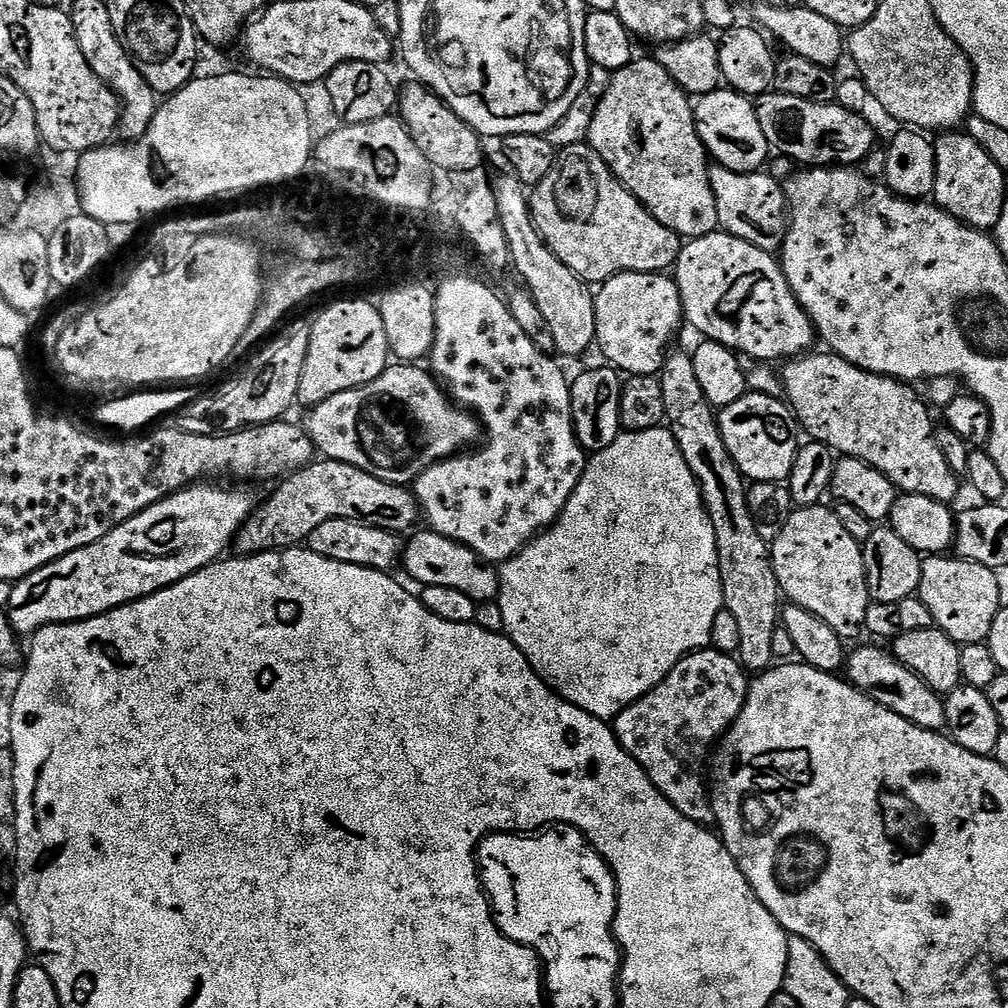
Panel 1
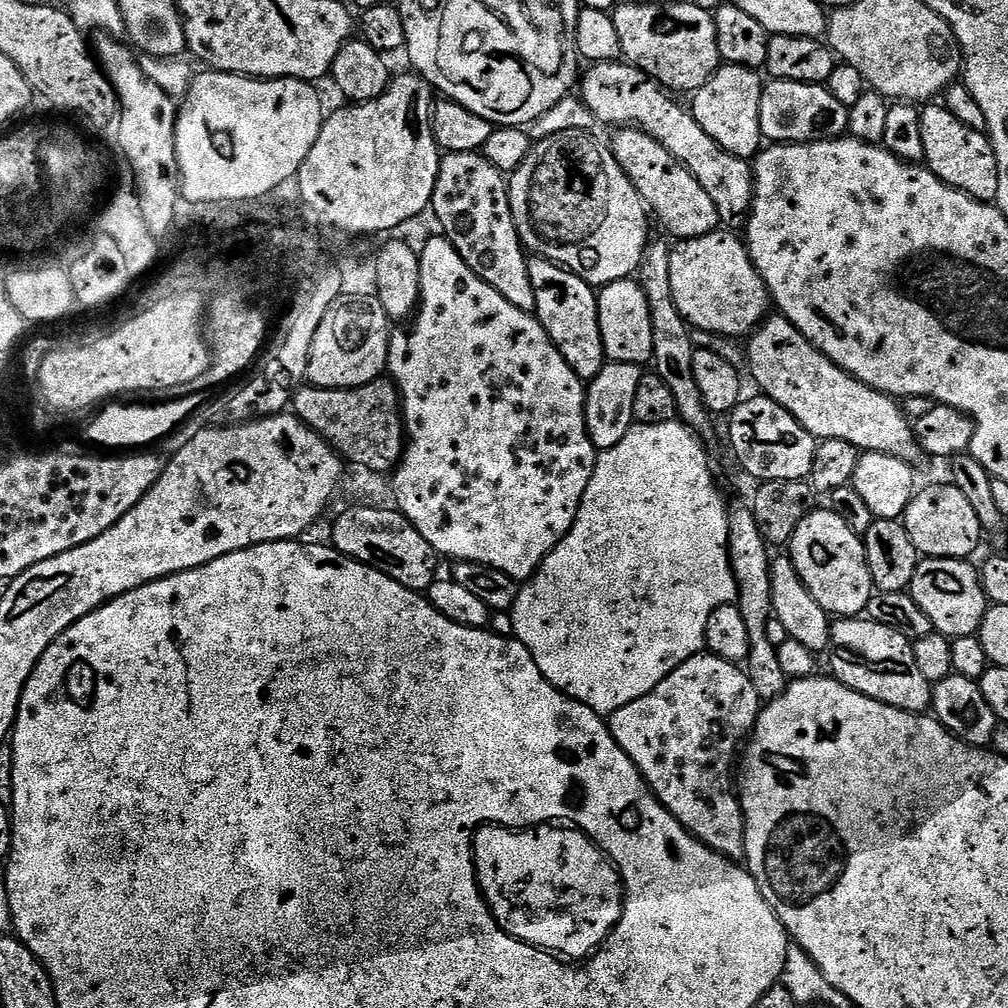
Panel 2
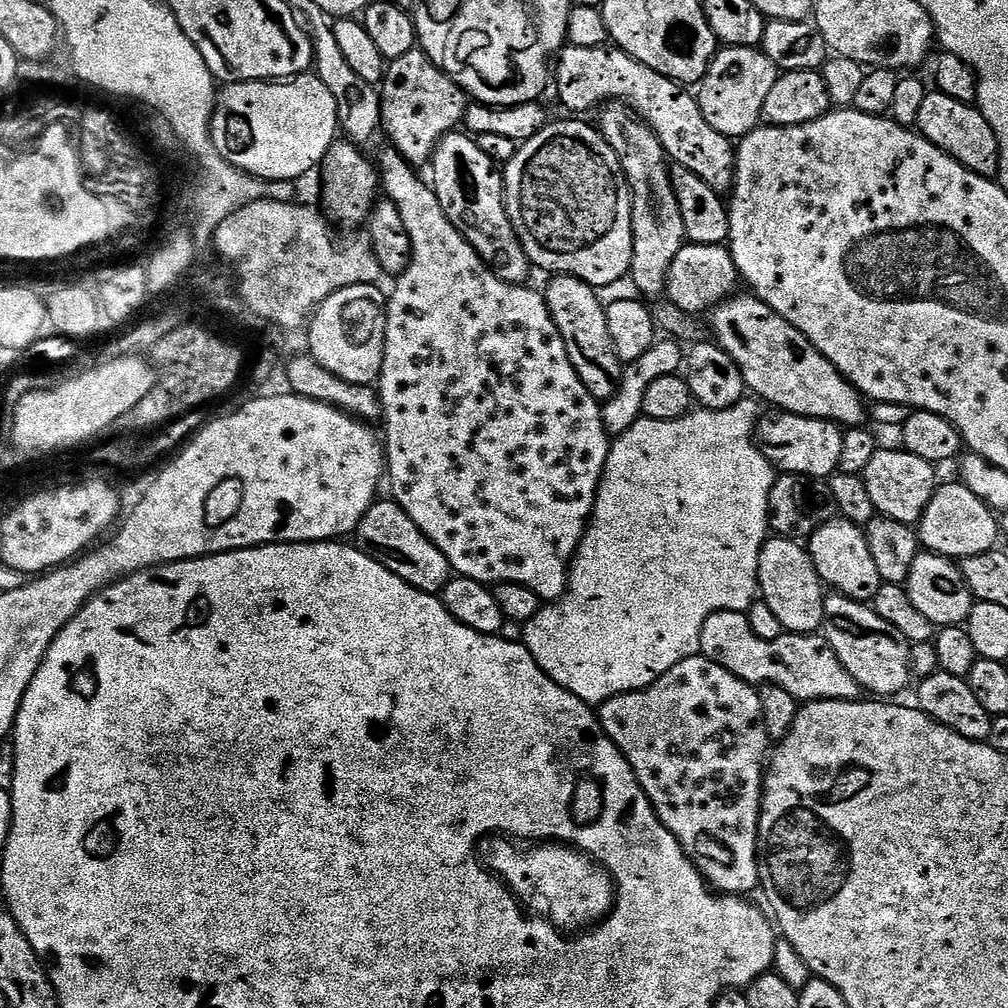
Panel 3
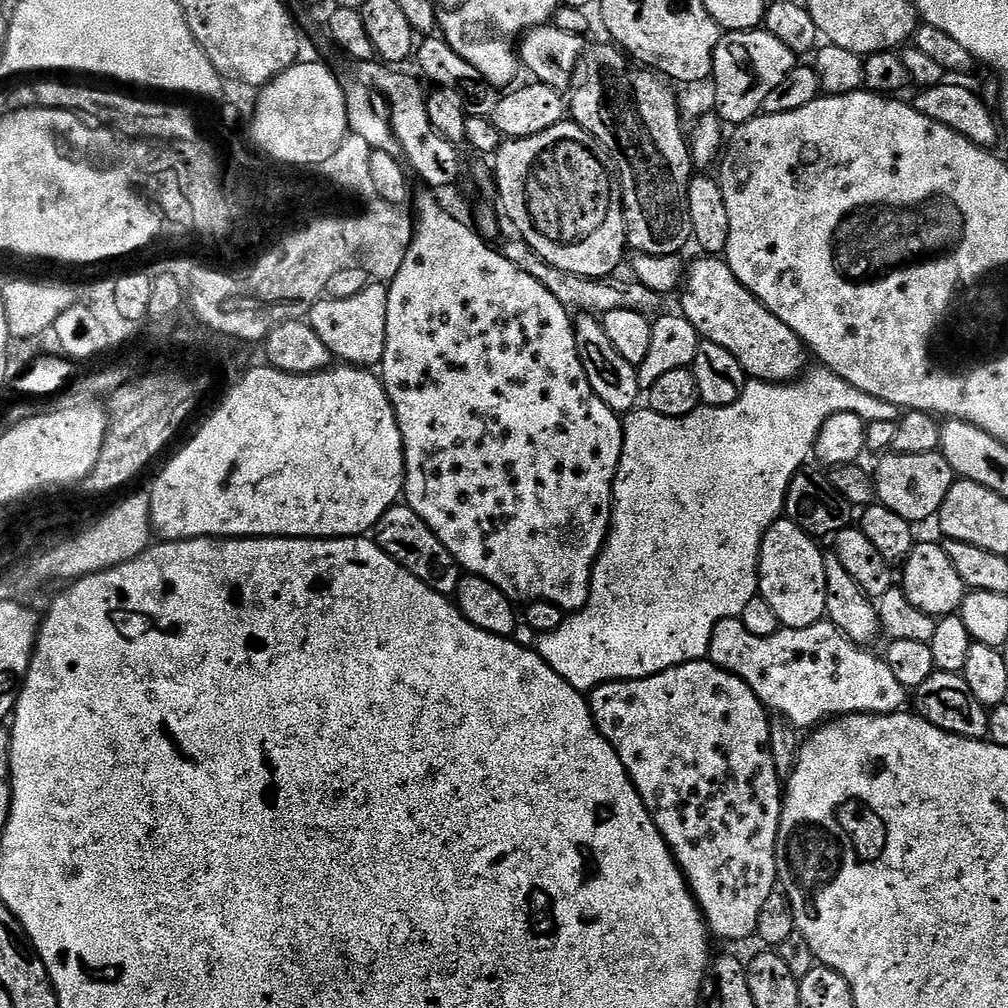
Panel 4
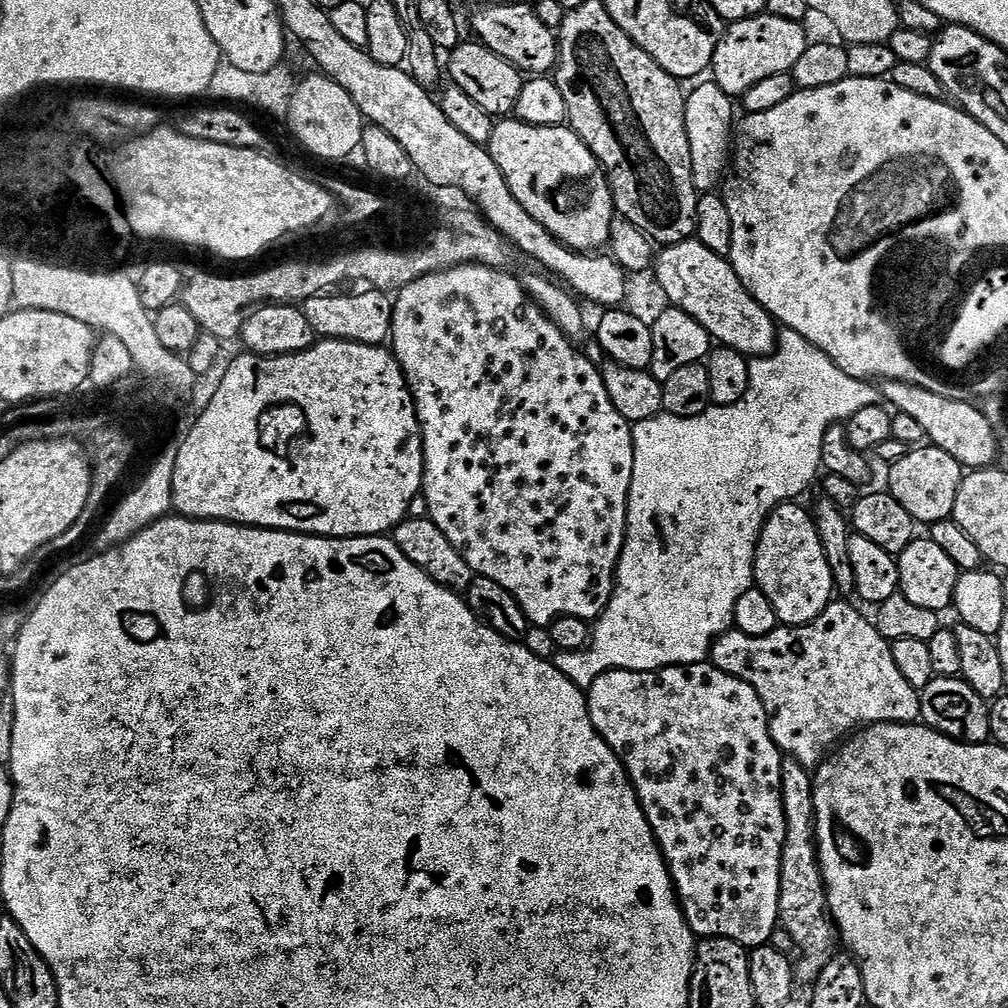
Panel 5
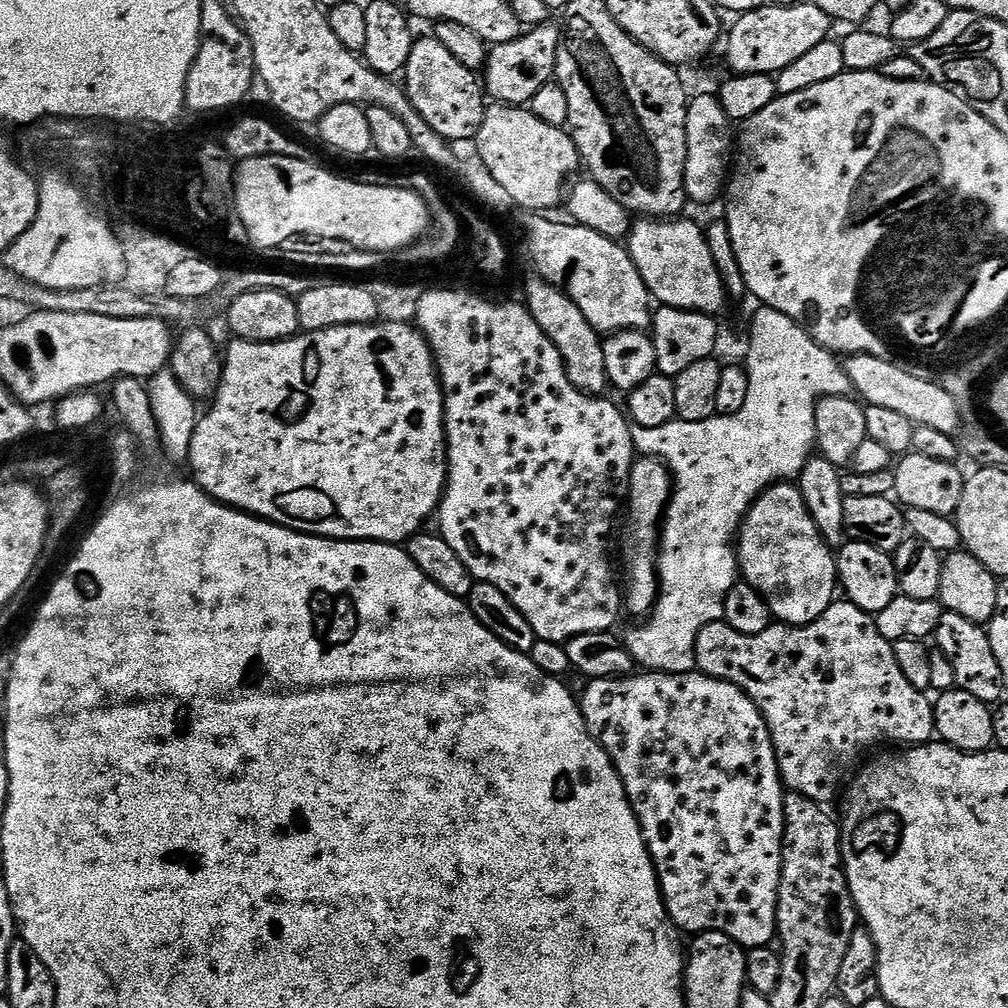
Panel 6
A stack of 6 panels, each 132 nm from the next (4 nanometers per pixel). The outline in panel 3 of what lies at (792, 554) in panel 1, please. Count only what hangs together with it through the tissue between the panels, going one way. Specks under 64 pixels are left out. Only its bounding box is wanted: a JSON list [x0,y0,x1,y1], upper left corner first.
[806,518,882,602]

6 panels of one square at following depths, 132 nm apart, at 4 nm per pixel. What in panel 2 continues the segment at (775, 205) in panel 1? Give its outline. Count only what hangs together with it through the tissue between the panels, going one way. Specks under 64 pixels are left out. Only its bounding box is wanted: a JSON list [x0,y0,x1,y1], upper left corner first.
[578,60,756,226]

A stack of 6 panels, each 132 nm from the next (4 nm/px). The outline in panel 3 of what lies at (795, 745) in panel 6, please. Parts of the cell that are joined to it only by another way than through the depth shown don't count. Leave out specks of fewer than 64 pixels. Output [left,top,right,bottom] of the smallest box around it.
[699,610,862,702]

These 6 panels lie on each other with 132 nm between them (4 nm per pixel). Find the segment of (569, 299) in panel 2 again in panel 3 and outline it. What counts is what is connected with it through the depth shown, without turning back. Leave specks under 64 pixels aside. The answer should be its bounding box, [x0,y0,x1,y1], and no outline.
[546,274,622,402]

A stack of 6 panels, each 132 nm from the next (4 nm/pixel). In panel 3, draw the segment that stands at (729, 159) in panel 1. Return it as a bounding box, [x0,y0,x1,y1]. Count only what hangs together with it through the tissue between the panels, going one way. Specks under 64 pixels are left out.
[698,47,777,136]

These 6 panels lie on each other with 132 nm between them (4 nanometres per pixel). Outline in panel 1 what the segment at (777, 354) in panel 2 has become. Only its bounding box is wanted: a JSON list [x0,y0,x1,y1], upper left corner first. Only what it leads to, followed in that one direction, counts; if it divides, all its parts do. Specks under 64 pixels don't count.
[782,354,961,502]

